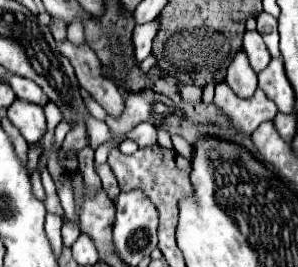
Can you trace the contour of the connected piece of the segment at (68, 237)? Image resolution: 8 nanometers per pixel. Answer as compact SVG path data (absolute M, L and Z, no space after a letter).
M67 221L65 225L63 225L63 231L61 231L61 235L63 235L63 245L65 247L71 247L73 243L75 243L75 239L79 237L79 225L73 225L71 221Z

